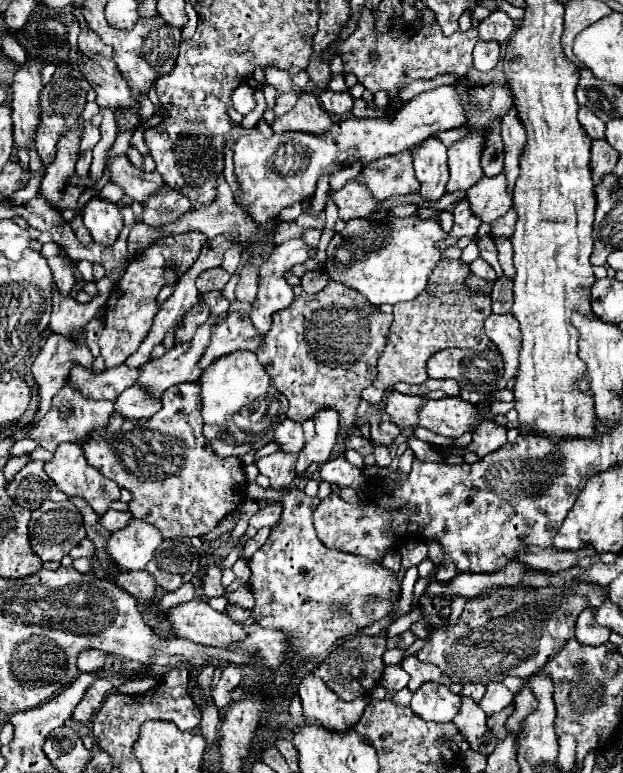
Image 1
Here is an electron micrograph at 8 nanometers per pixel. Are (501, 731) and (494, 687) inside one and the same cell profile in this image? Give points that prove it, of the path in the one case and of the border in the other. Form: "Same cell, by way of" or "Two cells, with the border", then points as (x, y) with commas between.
Two cells, with the border (488, 717), (495, 715), (496, 713), (502, 712), (505, 708), (507, 708), (507, 706), (510, 706), (513, 703)

